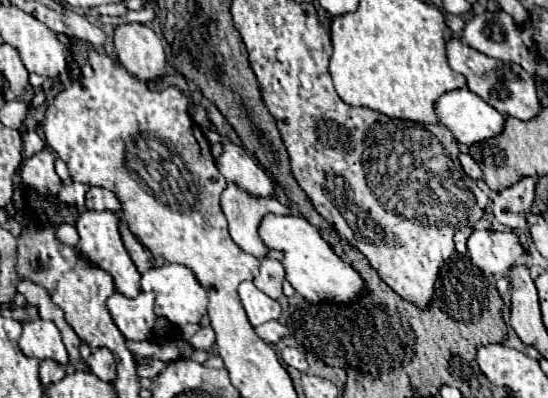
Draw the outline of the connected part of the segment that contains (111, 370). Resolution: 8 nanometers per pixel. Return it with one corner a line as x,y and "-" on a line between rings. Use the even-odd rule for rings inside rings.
107,348
95,350
87,358
87,366
101,380
105,380
105,382
113,382
115,380
115,358

